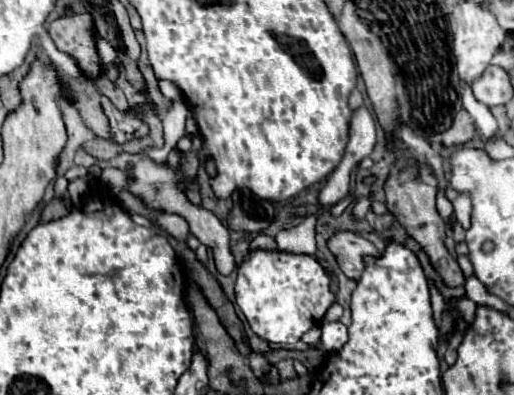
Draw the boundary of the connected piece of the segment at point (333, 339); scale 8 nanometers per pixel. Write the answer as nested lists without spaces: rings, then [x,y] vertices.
[[[327,322],[321,326],[321,344],[325,350],[339,350],[347,342],[347,326],[341,322]]]

